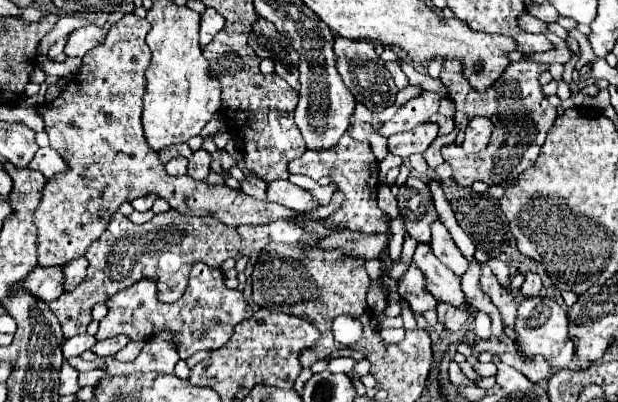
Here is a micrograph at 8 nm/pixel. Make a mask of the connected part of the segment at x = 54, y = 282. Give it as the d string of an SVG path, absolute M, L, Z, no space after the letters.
M39 264L29 272L29 276L23 280L23 286L37 298L51 302L61 296L61 268L41 268Z

